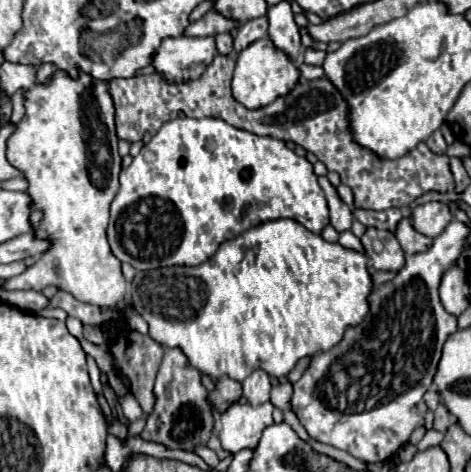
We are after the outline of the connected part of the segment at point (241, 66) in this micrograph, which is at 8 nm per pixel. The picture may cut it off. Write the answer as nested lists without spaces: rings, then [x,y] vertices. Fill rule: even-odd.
[[[266,36],[252,42],[248,48],[244,48],[238,54],[236,70],[232,78],[232,94],[240,104],[256,110],[256,108],[268,106],[278,96],[288,94],[298,84],[298,80],[300,80],[300,70],[296,68],[294,60],[286,52],[280,52],[280,48],[276,48],[272,40],[268,40]]]

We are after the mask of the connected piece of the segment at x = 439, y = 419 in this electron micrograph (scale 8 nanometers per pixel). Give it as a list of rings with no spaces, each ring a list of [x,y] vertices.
[[[440,404],[440,406],[434,410],[434,426],[432,426],[432,428],[438,430],[438,432],[446,432],[448,426],[450,426],[450,414],[448,414],[446,406]]]

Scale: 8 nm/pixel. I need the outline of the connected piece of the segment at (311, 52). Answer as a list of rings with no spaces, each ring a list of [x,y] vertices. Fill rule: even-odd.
[[[308,48],[306,54],[304,54],[304,62],[306,62],[306,64],[312,64],[312,66],[322,66],[324,56],[326,56],[326,52],[322,52],[322,50],[314,50],[314,48]]]

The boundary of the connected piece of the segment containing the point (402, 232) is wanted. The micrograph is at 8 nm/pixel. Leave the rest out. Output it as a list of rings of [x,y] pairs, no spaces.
[[[404,218],[400,224],[398,224],[398,230],[396,230],[396,238],[402,246],[402,250],[406,254],[416,254],[416,252],[426,252],[430,246],[432,246],[432,238],[424,236],[424,234],[418,234],[410,220]]]

